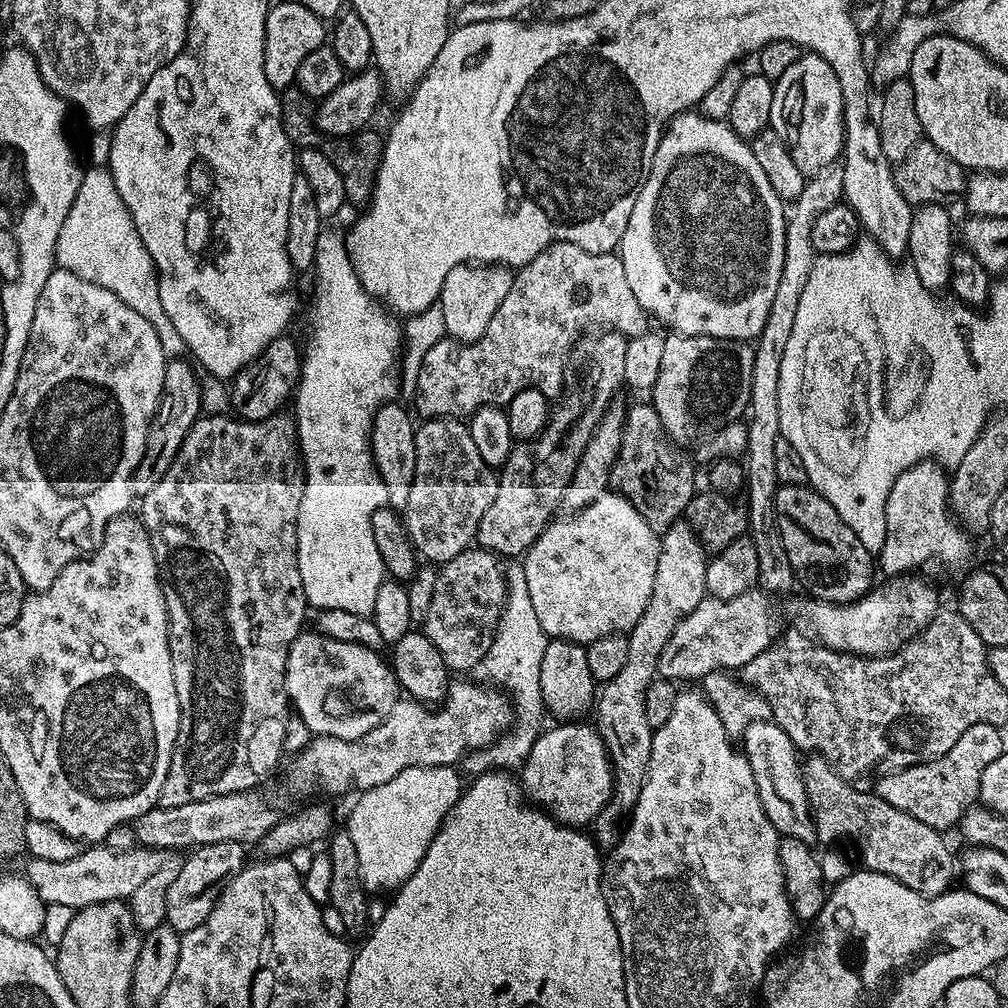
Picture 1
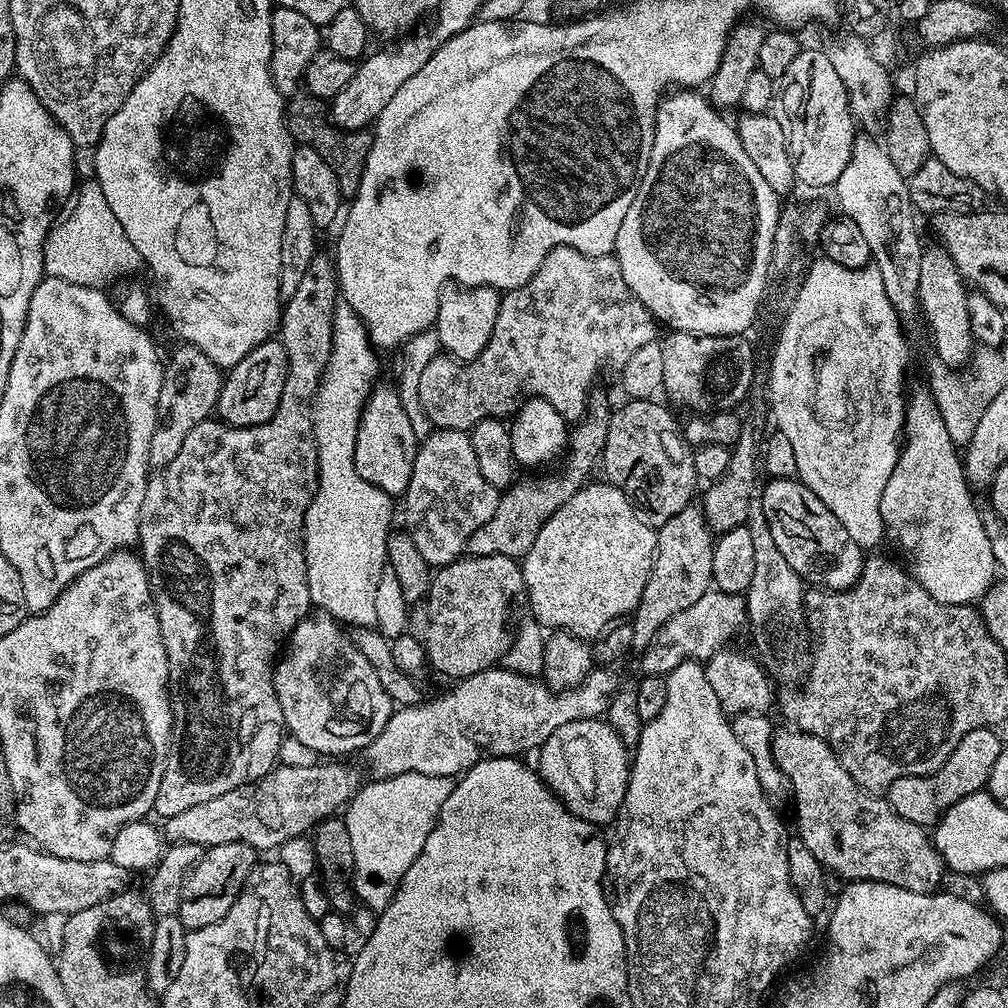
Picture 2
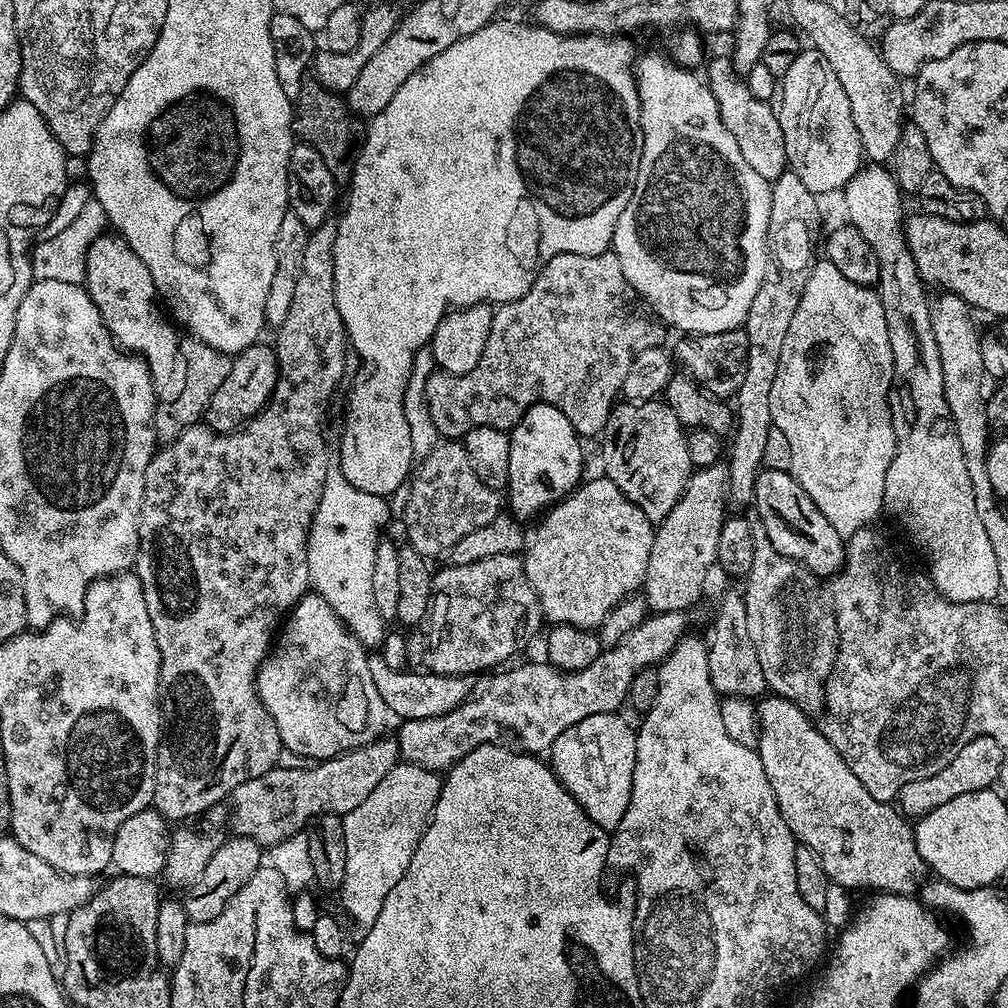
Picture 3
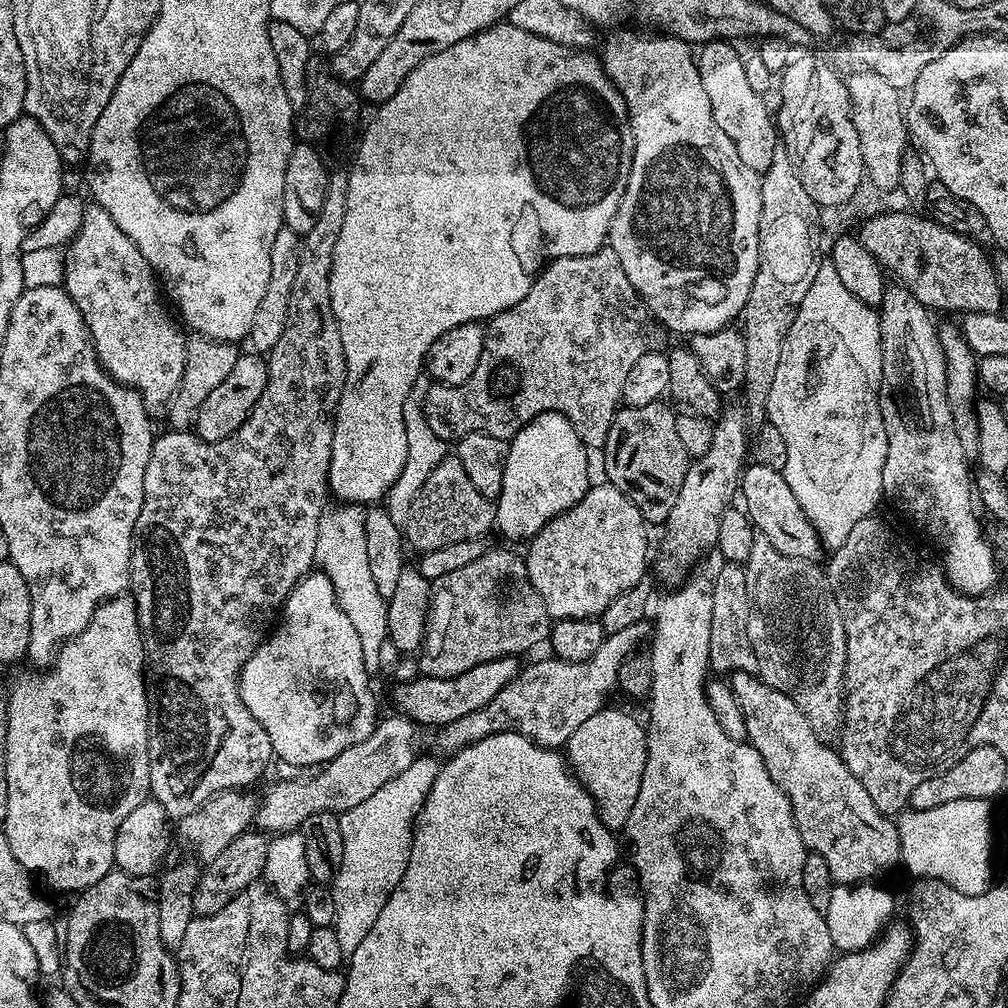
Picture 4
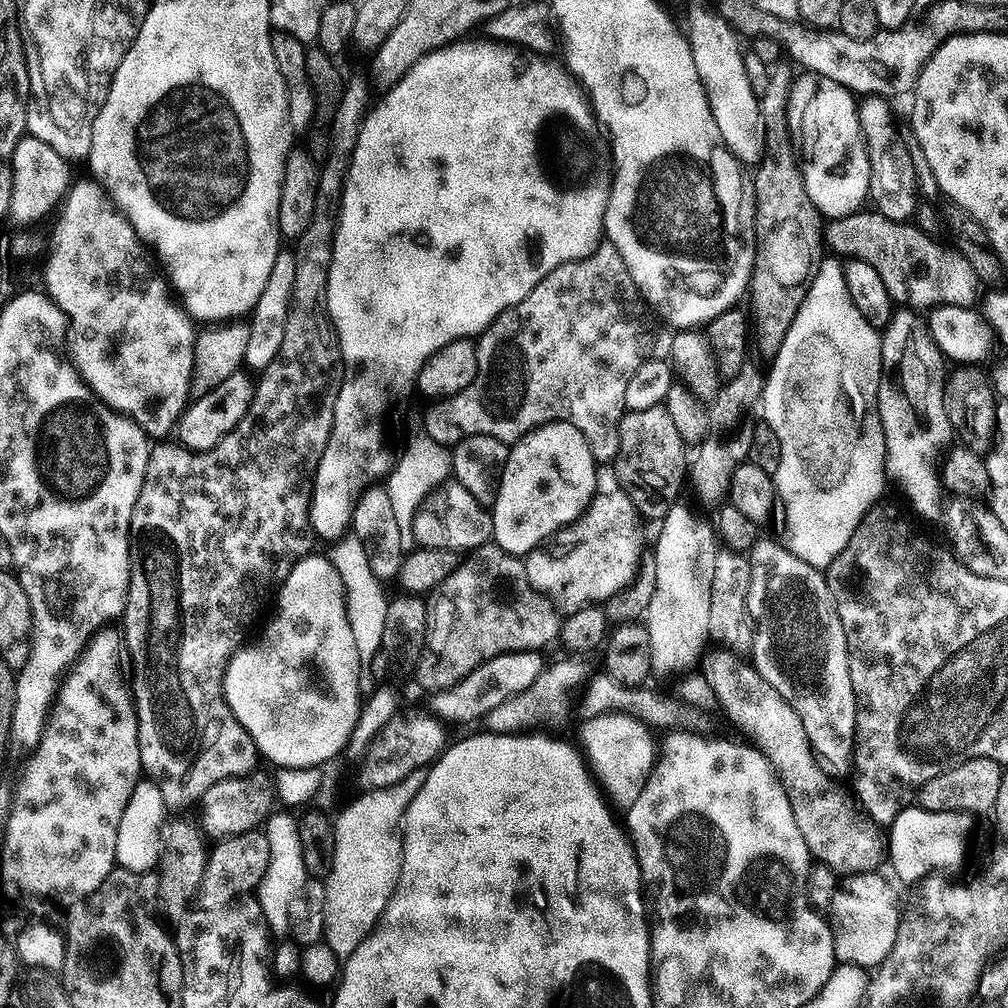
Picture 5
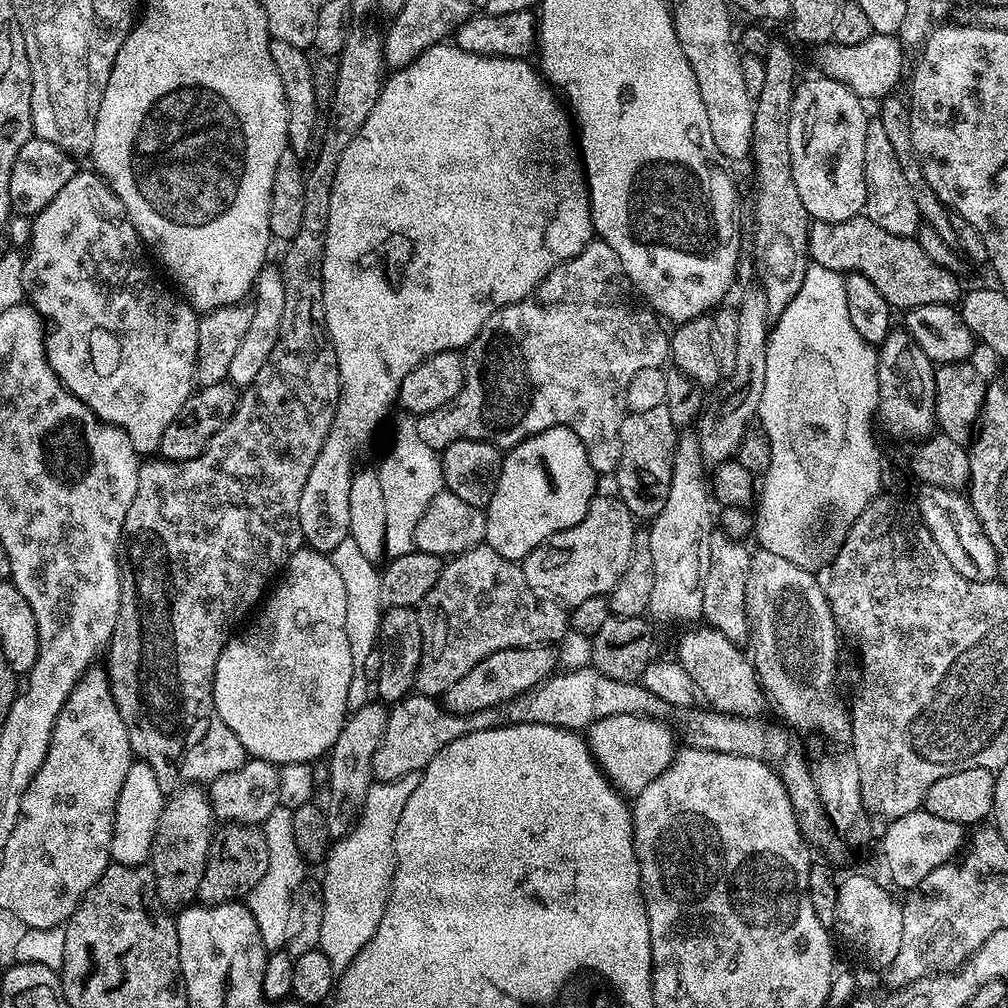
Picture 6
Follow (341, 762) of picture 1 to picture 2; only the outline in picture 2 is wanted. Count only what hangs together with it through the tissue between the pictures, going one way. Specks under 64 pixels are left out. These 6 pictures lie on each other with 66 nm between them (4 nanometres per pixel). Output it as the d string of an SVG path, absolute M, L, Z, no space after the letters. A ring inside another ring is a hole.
M503 666L487 668L478 674L463 677L453 692L448 692L429 704L421 702L397 707L386 722L382 734L378 734L378 738L374 738L374 742L370 742L367 748L363 749L362 757L364 756L365 762L368 763L371 775L378 780L407 772L456 778L489 754L519 757L524 754L520 752L526 751L527 748L539 749L540 745L546 742L546 738L550 738L550 734L554 734L558 726L566 726L566 722L603 717L608 711L612 697L618 691L616 676L612 671L608 666L593 667L592 673L581 684L555 693L543 679L529 678L511 672Z

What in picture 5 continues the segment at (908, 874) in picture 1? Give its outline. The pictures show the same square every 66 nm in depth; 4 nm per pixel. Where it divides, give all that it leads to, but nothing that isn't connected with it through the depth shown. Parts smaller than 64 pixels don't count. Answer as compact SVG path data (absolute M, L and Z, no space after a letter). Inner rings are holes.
M716 650L716 653L712 657L710 656L707 657L708 665L702 668L702 674L717 694L719 709L728 715L729 722L742 735L749 736L749 738L744 738L751 741L754 747L770 762L777 778L780 779L780 785L790 798L790 806L794 810L794 822L798 826L798 830L802 830L802 838L806 838L808 851L819 863L830 866L830 870L834 870L841 877L858 875L860 872L877 871L880 868L879 864L884 864L886 860L885 833L882 831L881 825L875 824L873 820L864 815L858 807L853 793L849 789L847 792L840 785L843 783L837 782L826 771L825 765L813 752L810 742L806 738L806 730L802 730L802 718L798 718L798 714L794 714L794 710L782 698L782 694L778 694L778 690L774 690L774 686L770 686L770 682L766 682L766 678L762 678L762 674L758 674L751 663L744 661L743 664L740 661L743 659L737 653Z

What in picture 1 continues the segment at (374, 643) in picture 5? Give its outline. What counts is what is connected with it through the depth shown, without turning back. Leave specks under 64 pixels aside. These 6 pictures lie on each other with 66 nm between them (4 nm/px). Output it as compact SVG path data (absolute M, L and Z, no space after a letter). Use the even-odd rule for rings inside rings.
M321 231L318 238L318 246L316 247L316 262L314 265L316 293L312 296L312 337L308 340L308 349L306 346L302 352L300 383L297 385L294 393L294 405L296 404L296 412L294 411L296 442L300 459L304 465L302 506L298 506L298 518L296 519L296 553L298 554L298 574L302 574L302 590L313 609L348 610L350 614L371 616L374 610L374 598L378 594L378 586L382 586L386 579L382 554L378 554L378 545L374 543L372 519L378 509L388 504L388 491L382 482L382 478L376 472L376 461L372 458L372 423L380 407L395 401L402 392L400 387L400 365L398 363L402 356L402 328L377 301L369 296L367 290L360 284L360 279L356 277L356 271L348 258L344 237L345 233L343 231Z

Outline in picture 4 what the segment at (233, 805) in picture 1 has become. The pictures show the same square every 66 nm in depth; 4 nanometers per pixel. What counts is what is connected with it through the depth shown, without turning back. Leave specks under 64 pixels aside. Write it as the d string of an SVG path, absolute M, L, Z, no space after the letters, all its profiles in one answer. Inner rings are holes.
M391 714L377 723L376 729L362 742L342 750L342 754L329 760L327 764L319 769L317 776L312 776L309 780L280 780L277 784L272 784L264 793L259 793L258 803L256 805L255 827L265 834L279 834L281 832L295 832L300 825L310 818L310 814L319 812L341 813L346 810L354 810L354 806L360 805L365 798L370 798L370 794L375 794L390 778L398 778L410 762L414 762L420 748L421 729L408 717L399 714Z

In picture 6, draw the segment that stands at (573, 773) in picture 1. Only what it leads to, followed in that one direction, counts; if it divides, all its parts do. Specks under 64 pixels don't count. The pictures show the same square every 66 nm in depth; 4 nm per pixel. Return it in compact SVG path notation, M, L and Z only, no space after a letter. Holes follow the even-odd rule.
M622 714L619 718L610 719L604 717L601 720L594 720L591 727L587 729L586 739L592 754L596 758L597 764L604 769L605 776L609 777L613 784L617 785L619 791L625 797L633 797L635 793L641 792L646 784L662 770L666 770L672 764L673 757L668 756L668 728L663 719L638 718L636 714Z

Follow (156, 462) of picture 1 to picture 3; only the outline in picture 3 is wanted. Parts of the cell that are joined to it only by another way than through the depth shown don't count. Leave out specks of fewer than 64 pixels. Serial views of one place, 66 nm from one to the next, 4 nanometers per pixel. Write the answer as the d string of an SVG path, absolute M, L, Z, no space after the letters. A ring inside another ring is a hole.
M185 335L181 339L174 370L156 397L152 426L156 430L157 441L177 440L182 430L203 421L204 412L210 406L210 398L214 398L214 390L218 390L218 386L222 386L223 380L226 379L226 374L230 374L232 362L233 357L214 350L214 346L206 346L206 342L202 342L197 336Z

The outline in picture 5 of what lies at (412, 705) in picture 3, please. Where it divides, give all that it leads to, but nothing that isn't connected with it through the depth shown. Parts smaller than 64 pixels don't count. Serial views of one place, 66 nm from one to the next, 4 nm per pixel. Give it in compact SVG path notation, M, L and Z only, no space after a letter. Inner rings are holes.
M539 651L534 652L511 652L510 654L498 654L482 666L470 670L466 678L454 682L454 686L444 688L441 692L433 692L427 698L427 711L435 716L437 720L445 725L451 724L472 724L475 720L483 721L494 710L494 706L499 706L501 702L506 702L514 694L518 694L542 674L546 666Z

